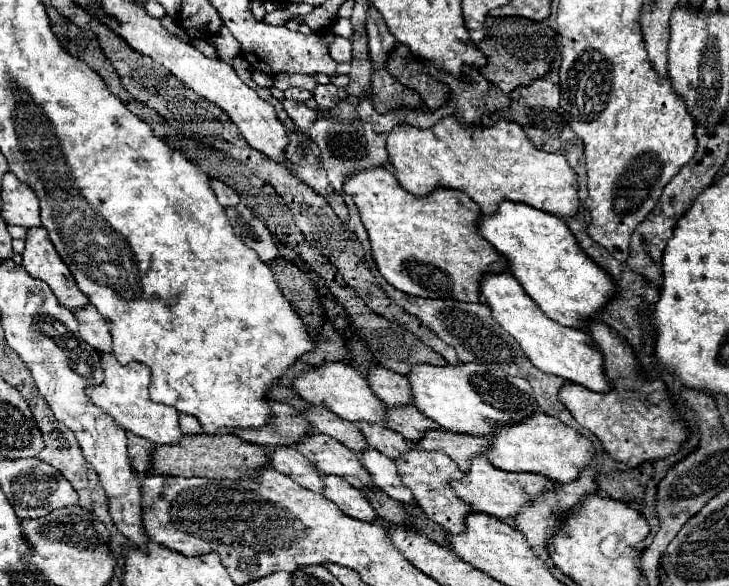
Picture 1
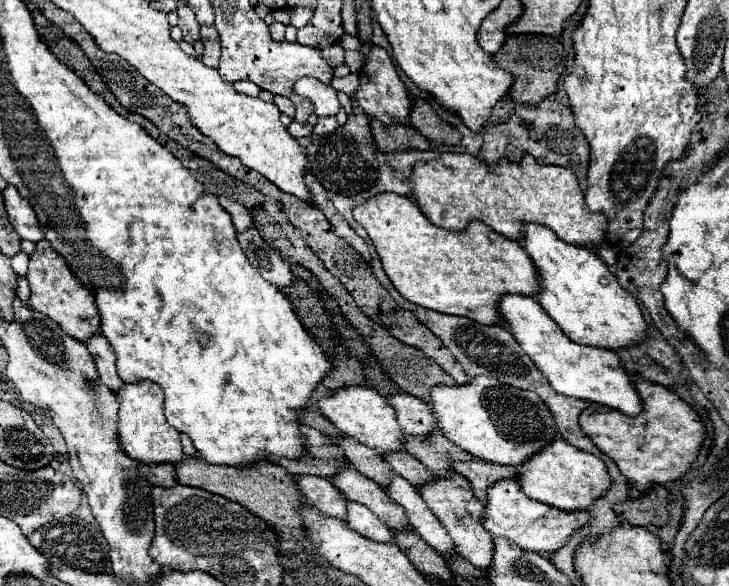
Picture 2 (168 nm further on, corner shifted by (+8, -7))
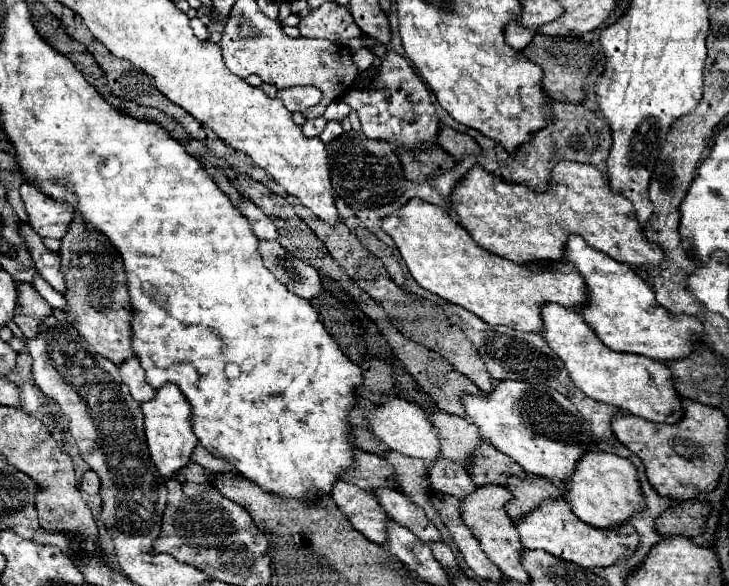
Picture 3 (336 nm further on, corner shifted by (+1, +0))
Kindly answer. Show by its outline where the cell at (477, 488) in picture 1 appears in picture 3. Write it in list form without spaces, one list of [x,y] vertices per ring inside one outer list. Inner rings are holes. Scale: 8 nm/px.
[[[562,497],[556,499],[544,499],[536,509],[532,509],[528,515],[516,519],[514,529],[520,535],[520,541],[526,549],[542,549],[546,553],[558,555],[560,559],[578,563],[580,567],[606,567],[612,565],[620,557],[628,557],[636,545],[638,545],[638,535],[636,531],[628,525],[616,525],[610,529],[600,529],[592,527],[584,521],[580,521],[564,503]]]

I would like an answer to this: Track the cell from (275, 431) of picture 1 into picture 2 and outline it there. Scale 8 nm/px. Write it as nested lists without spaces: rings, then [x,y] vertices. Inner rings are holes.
[[[301,426],[303,436],[307,438],[307,454],[305,458],[299,460],[287,460],[287,458],[277,458],[269,456],[271,462],[287,468],[293,476],[321,476],[321,478],[331,478],[333,474],[345,470],[349,466],[349,460],[345,458],[343,450],[329,438],[317,432],[315,428]]]

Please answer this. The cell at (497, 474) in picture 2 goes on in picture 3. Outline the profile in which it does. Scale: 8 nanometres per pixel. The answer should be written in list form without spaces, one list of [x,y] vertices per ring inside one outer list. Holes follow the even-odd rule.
[[[526,475],[506,477],[506,489],[512,493],[512,499],[506,503],[506,513],[516,519],[522,515],[522,511],[528,511],[530,507],[536,507],[546,497],[560,497],[564,495],[564,483],[550,481],[546,477],[538,475]]]

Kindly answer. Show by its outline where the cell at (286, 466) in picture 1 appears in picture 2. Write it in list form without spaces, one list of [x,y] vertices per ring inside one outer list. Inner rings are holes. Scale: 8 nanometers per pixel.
[[[299,476],[297,484],[301,496],[307,498],[309,504],[315,506],[321,514],[347,520],[347,498],[343,492],[339,492],[337,486],[333,486],[333,482],[319,476]]]

